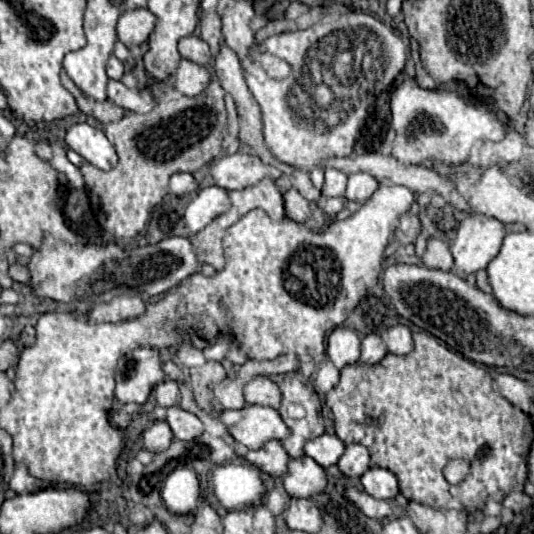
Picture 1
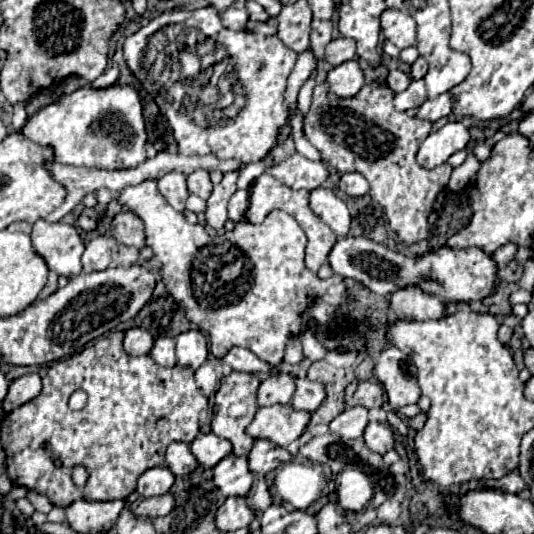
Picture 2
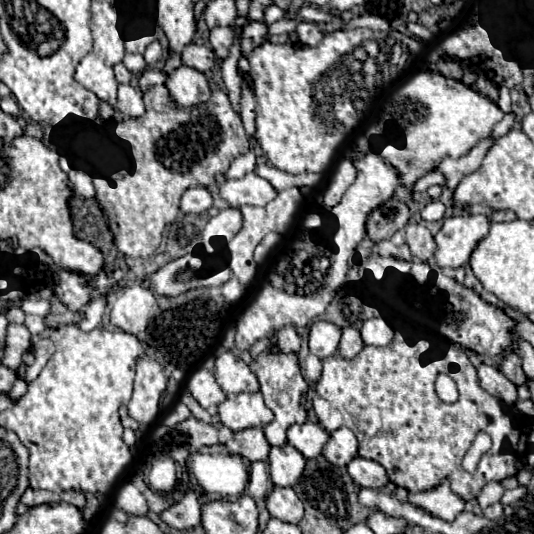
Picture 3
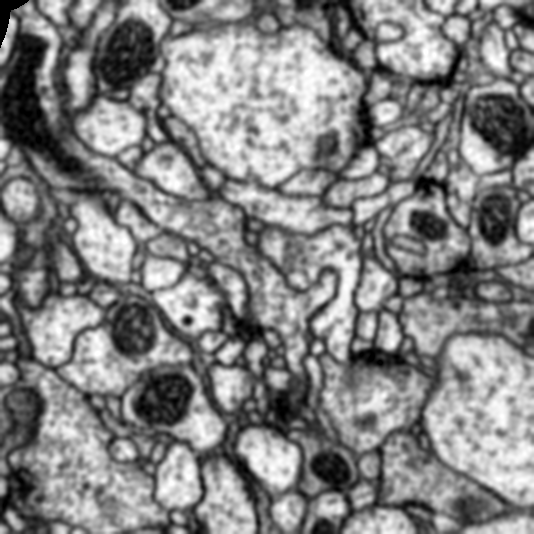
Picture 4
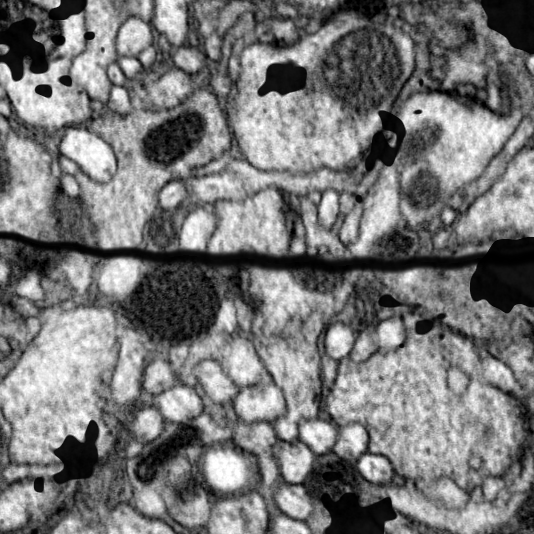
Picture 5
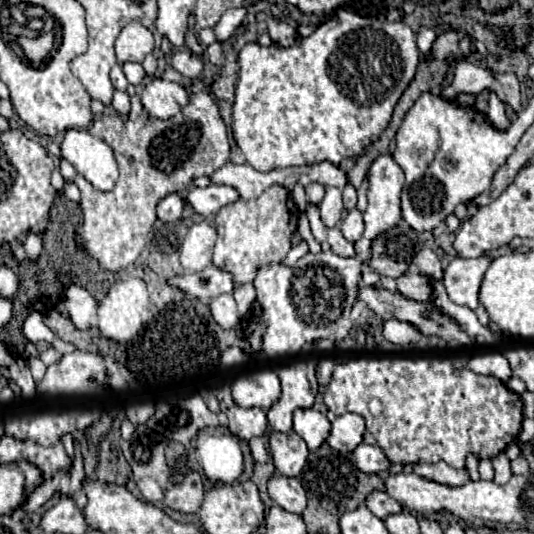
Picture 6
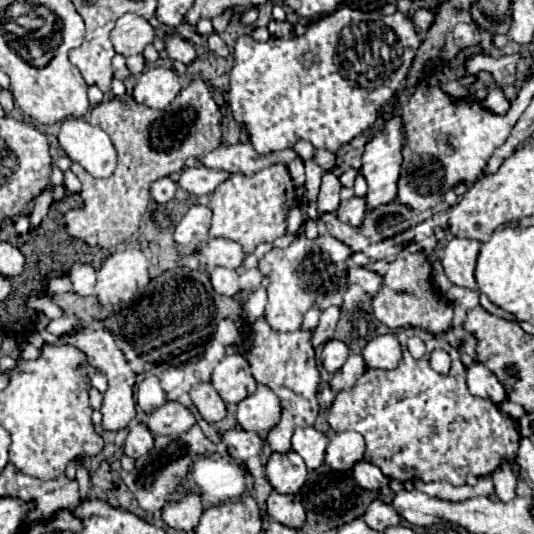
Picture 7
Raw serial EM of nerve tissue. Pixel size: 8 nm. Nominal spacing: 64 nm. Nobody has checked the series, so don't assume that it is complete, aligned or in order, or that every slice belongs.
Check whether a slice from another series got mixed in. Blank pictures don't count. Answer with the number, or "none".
4

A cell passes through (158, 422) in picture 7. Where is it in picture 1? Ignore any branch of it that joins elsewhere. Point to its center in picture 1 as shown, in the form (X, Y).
(186, 427)

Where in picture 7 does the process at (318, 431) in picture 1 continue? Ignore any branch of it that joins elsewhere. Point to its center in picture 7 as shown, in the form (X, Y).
(285, 362)

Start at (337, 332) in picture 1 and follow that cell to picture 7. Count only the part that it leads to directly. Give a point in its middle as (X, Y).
(335, 355)

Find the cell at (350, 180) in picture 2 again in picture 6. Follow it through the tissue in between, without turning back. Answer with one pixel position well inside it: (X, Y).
(170, 209)

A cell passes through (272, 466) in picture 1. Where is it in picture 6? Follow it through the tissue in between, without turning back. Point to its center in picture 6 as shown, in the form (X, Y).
(246, 425)

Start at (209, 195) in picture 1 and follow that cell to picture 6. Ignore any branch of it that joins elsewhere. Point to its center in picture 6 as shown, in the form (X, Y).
(197, 252)

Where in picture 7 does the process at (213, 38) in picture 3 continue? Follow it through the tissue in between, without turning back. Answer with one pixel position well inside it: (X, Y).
(216, 43)

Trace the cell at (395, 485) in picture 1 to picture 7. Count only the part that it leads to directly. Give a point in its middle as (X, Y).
(371, 478)

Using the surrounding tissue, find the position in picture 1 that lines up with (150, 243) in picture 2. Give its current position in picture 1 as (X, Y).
(383, 243)

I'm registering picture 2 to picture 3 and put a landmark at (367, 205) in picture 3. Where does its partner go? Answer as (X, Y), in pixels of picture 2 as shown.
(151, 216)

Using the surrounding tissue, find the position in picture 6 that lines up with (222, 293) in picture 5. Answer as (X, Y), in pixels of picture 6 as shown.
(223, 348)

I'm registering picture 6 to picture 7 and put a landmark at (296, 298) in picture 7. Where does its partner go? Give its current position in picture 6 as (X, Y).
(298, 320)

